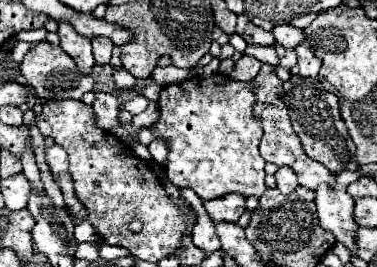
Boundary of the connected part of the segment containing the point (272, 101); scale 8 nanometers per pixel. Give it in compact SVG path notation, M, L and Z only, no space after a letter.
M262 63L260 73L254 77L254 95L256 95L256 103L254 103L254 117L262 123L262 131L264 137L260 141L260 153L268 163L274 163L278 167L290 167L296 175L300 185L316 191L316 187L320 183L334 183L334 173L330 173L326 167L322 167L320 163L314 163L304 151L302 151L302 143L298 139L298 135L294 135L290 117L288 117L288 109L284 105L284 89L282 89L282 81L276 75L276 69L268 63Z

